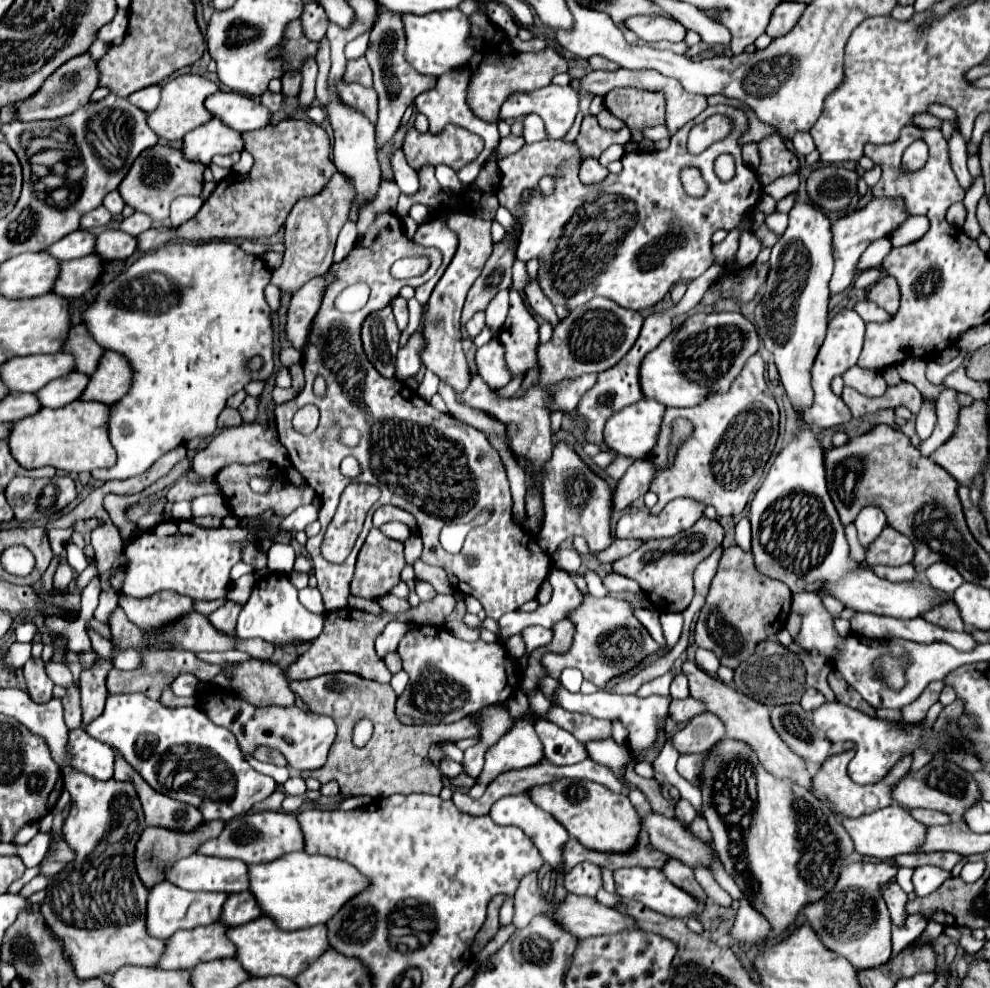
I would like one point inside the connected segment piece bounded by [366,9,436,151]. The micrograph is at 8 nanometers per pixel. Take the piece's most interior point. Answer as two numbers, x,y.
397,84

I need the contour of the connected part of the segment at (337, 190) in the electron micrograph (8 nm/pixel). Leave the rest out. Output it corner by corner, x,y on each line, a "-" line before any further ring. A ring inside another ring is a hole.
336,171
332,175
332,179
328,181
328,187
324,187
324,191
320,191
320,195
304,197
294,205
294,209
290,211
286,225
284,225
286,227
284,261
276,271
272,271
271,284
280,287
280,289
286,289
292,295
306,281
328,271
328,267
332,265
336,237
338,237
342,225
346,223
352,199
354,199
352,181
344,173

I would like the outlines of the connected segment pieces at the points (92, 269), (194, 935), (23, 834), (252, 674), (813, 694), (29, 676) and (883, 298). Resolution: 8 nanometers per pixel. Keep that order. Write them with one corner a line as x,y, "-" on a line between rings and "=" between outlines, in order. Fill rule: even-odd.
94,253
80,257
76,261
62,261
60,275
56,277
52,291
64,299
80,297
96,283
100,271
102,271
102,261
=
212,923
208,927
196,927
188,931
176,931
166,941
164,953
156,967
160,969
192,969
202,961
214,961
236,955
236,947
226,939
226,927
=
28,823
26,827
22,827
14,839
14,843
28,843
34,835
38,833
38,825
36,823
=
252,659
238,663
234,669
224,669
234,675
234,689
242,699
256,707
268,705
294,705
296,695
288,687
288,679
282,673
280,665
270,661
=
808,689
808,691
802,695
800,705
802,705
806,711
814,711
816,705
820,707
824,701
826,701
826,699
824,699
824,695
822,695
820,691
816,691
816,689
=
32,659
24,665
24,675
26,675
26,687
30,697
38,703
46,703
48,699
52,699
52,679
48,679
46,671
44,671
44,661
42,659
=
890,275
882,277
880,281
876,281
872,285
872,289
866,293
868,301
874,301
878,307
886,309
890,315
896,313
898,305
900,305
900,289
896,279
892,279

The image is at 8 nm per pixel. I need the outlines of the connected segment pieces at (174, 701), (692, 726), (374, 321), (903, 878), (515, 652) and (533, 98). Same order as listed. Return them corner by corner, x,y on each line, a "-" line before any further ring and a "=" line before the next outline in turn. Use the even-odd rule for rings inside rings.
170,687
162,693
160,703
166,705
166,707
194,707
194,705
196,705
194,699
182,699
182,697
176,697
176,695
170,691
=
704,713
704,715
698,715
696,719
692,719
692,723
686,723
684,729
680,729
672,735
672,747
680,755
700,753
700,751
708,751
724,735
726,735
724,723
716,715
=
392,309
372,313
362,325
362,343
368,359
384,377
394,377
400,329
396,327
=
902,867
896,875
896,883
906,891
906,893
912,893
914,891
914,885
912,885
912,869
906,869
=
514,635
514,637
510,637
506,643
504,643
504,647
506,647
506,651
512,655
512,657
522,657
524,655
524,639
522,639
522,635
=
548,85
532,93
512,93
500,107
500,119
520,119
530,113
544,119
550,139
562,139
578,113
578,93
570,85

